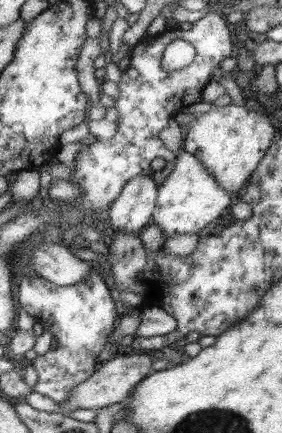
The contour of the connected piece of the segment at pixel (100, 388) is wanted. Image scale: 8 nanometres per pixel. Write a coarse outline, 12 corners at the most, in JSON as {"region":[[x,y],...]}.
{"region":[[148,353],[118,354],[70,390],[64,413],[126,403]]}

